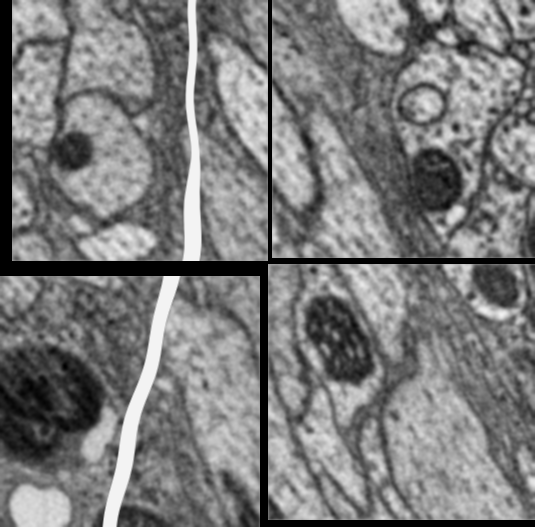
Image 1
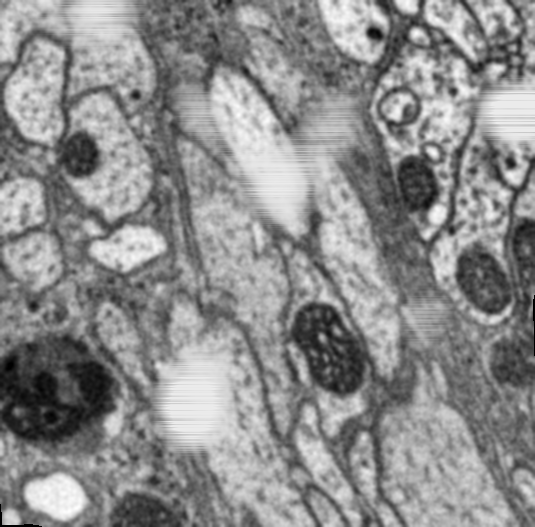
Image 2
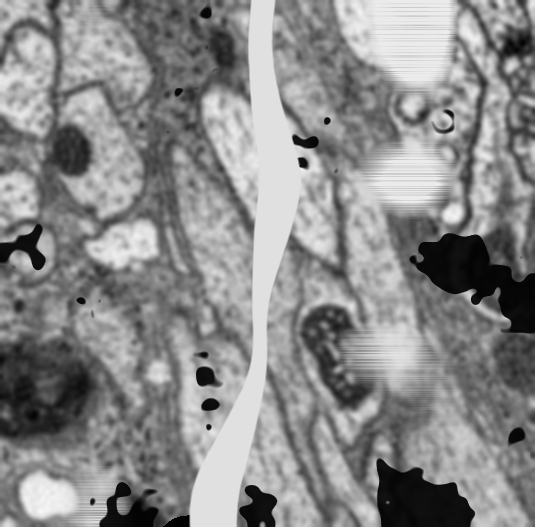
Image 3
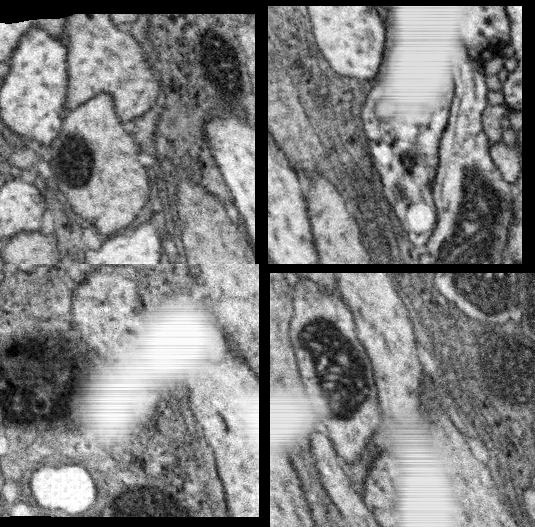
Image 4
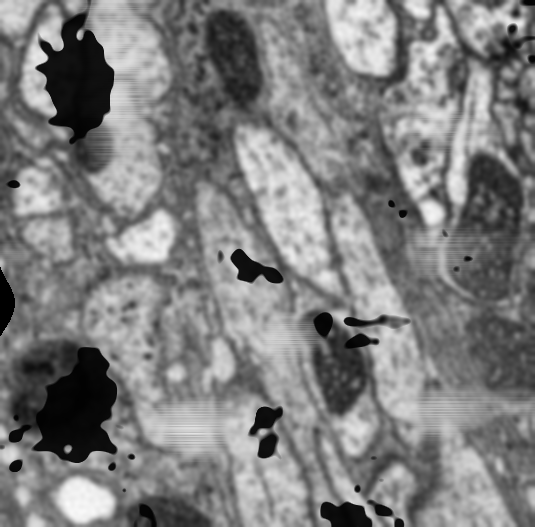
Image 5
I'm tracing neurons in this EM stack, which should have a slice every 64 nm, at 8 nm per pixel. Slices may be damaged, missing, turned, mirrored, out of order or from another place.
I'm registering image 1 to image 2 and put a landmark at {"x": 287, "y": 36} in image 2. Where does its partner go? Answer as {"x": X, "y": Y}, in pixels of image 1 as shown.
{"x": 301, "y": 31}

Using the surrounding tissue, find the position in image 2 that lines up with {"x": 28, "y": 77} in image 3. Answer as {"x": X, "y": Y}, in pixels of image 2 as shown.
{"x": 45, "y": 78}

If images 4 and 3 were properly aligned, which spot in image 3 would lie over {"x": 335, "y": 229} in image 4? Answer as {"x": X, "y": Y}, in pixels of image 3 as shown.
{"x": 368, "y": 225}

